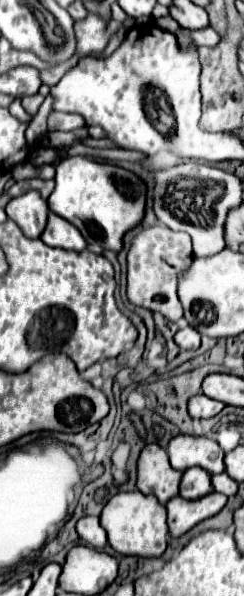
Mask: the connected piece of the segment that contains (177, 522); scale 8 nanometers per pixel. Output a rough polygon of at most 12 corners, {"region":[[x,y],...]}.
{"region":[[208,493],[196,501],[166,503],[168,529],[180,537],[216,515],[228,497]]}

